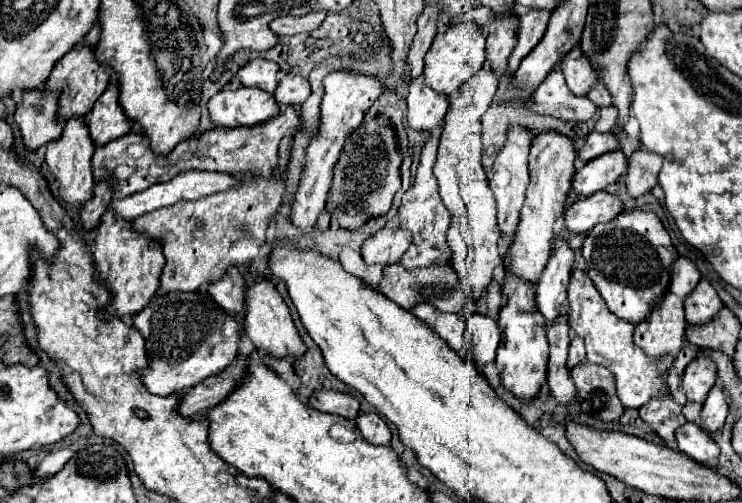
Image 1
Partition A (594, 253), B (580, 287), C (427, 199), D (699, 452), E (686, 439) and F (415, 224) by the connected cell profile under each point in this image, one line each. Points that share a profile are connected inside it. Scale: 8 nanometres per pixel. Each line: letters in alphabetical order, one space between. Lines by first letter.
A
B
C F
D E

